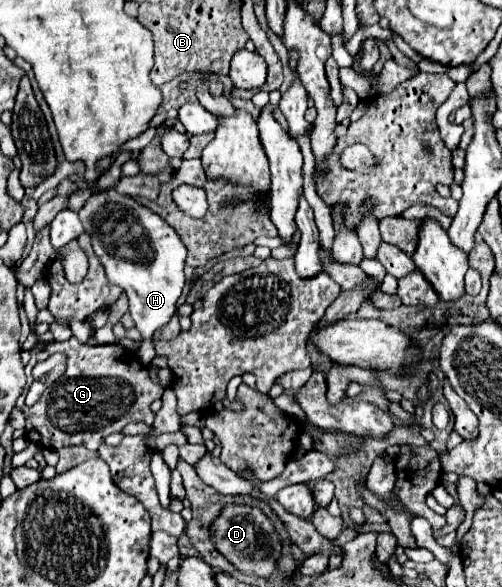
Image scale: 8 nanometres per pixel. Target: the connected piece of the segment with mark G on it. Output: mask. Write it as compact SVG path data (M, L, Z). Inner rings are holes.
M70 338L66 342L38 342L32 348L32 358L25 366L25 375L27 383L23 389L16 406L22 408L24 416L26 416L26 438L38 446L50 448L50 450L60 450L62 446L72 446L72 444L80 444L86 446L88 450L96 452L100 444L104 444L106 436L114 434L114 432L122 432L122 428L126 424L132 422L146 422L152 424L154 422L154 412L150 410L150 404L158 398L162 398L164 388L154 384L150 380L148 368L140 362L140 358L136 356L136 352L130 352L126 348L122 348L120 344L100 344L100 346L90 346L90 344L80 344L76 338ZM54 352L64 352L68 356L66 360L66 372L62 374L62 378L58 382L54 382L50 388L44 390L44 394L40 396L40 400L34 406L26 406L24 404L24 396L28 393L32 383L31 371L34 364L38 364L42 358L48 358Z

